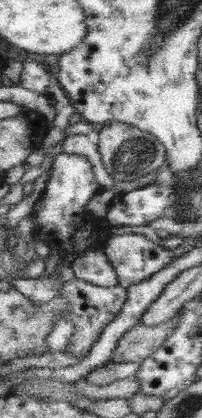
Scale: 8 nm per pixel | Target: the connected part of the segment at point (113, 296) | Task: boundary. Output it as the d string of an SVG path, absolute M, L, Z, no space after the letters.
M77 277L65 282L64 288L60 290L60 295L68 298L68 301L72 303L72 310L64 312L62 318L74 324L74 334L70 338L70 344L64 351L72 356L81 354L86 356L86 354L89 354L88 352L91 352L92 347L99 340L106 326L123 312L128 294L129 289L121 284L105 287Z

